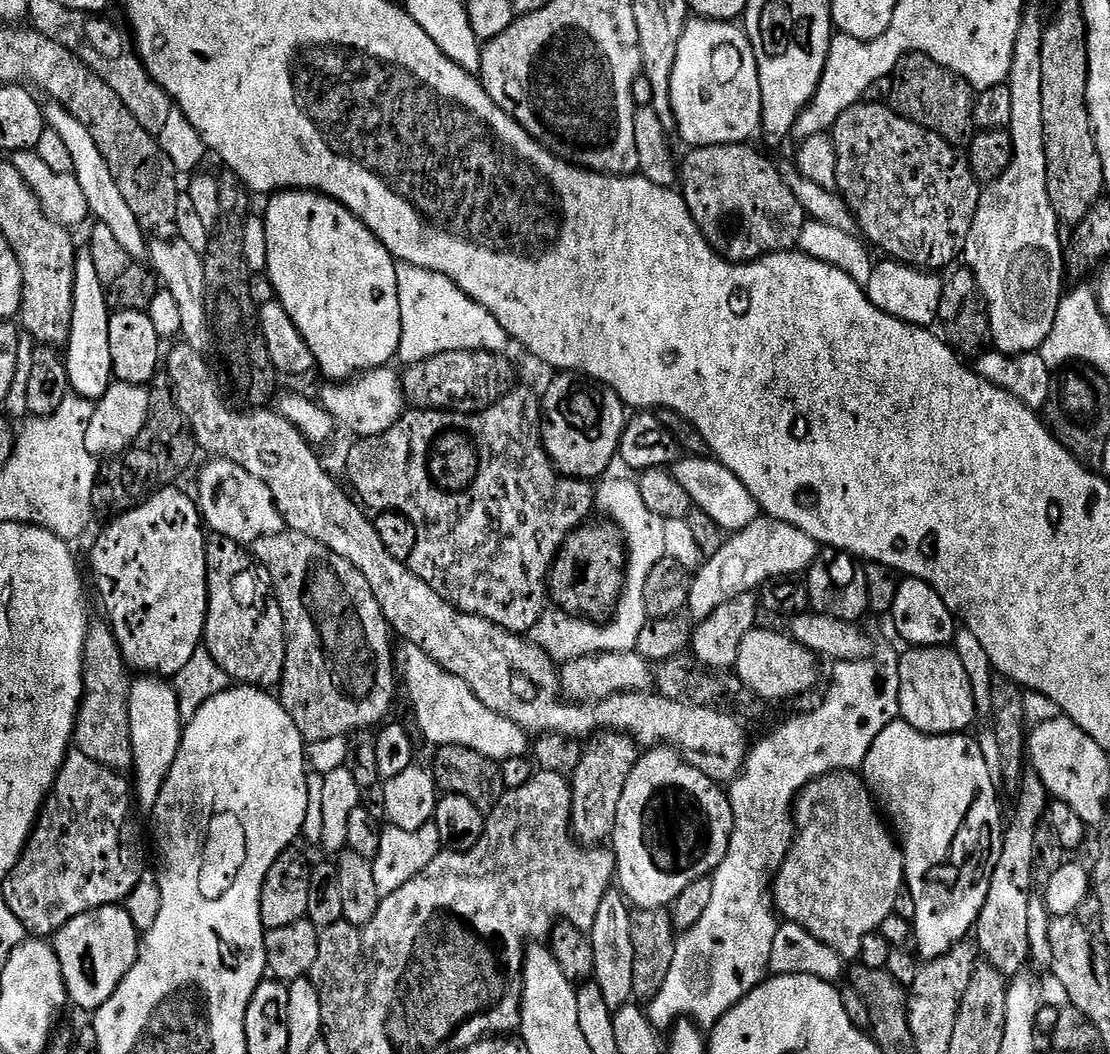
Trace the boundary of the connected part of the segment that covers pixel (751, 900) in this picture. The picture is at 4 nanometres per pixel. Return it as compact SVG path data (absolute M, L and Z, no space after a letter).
M884 644L875 649L867 660L841 660L832 672L832 685L824 696L820 708L805 716L796 716L773 730L769 736L751 745L744 771L727 789L728 801L734 814L734 830L726 858L712 873L710 879L714 894L710 906L690 931L676 941L674 962L670 962L670 974L658 994L647 1005L650 1022L657 1030L668 1030L678 1020L691 1018L701 1029L715 1028L721 1018L750 990L763 984L770 972L770 949L774 946L774 934L778 927L778 913L772 903L774 874L780 871L782 862L792 849L794 835L794 805L796 797L811 780L827 772L846 772L861 767L874 746L874 738L898 719L898 666L901 653Z

